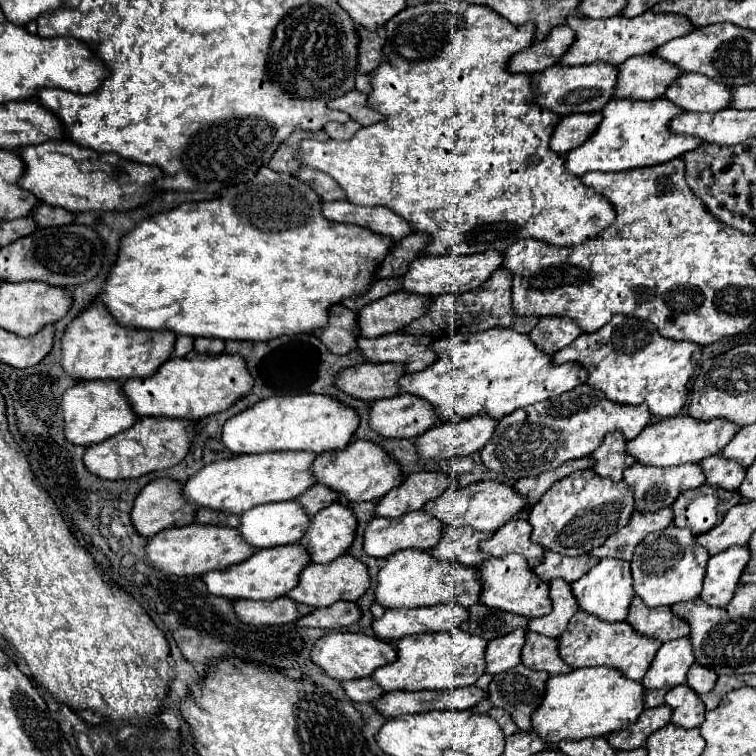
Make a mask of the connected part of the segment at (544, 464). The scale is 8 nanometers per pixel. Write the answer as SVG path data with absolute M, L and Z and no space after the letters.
M580 384L562 396L532 404L530 408L520 408L518 412L504 416L498 422L490 442L482 448L482 462L486 468L504 474L506 478L520 480L524 476L536 476L546 470L554 470L566 460L590 456L594 448L602 444L608 432L622 430L626 440L632 440L650 422L652 416L646 404L614 404L612 400L606 400L602 392L590 388L590 384Z

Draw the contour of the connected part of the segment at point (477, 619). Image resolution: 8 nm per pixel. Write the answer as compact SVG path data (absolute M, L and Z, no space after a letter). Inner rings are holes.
M474 604L468 608L468 620L464 622L464 630L478 632L484 640L494 640L498 636L504 636L516 628L526 628L528 618L502 612L496 608L488 608L484 604Z

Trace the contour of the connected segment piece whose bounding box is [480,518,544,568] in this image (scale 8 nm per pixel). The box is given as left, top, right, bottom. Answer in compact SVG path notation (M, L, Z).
M510 520L504 524L490 540L484 540L480 548L492 556L506 556L506 554L522 554L528 560L530 568L536 568L544 560L544 548L530 540L532 526L528 520Z

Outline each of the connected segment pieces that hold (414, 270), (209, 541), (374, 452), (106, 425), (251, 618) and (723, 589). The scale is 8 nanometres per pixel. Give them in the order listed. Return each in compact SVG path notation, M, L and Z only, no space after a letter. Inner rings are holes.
M482 252L474 256L420 256L412 262L410 270L402 276L402 288L414 294L464 294L482 286L494 270L502 266L502 252Z
M186 524L186 526L174 526L158 532L150 538L146 546L148 560L154 568L174 574L174 576L204 576L210 570L224 570L228 566L240 564L248 560L256 550L246 544L236 528L230 526L206 526L206 524ZM202 572L202 574L194 574Z
M354 440L344 450L318 454L314 460L314 476L320 484L326 484L328 488L340 492L344 502L378 500L392 488L400 486L404 480L400 464L370 440Z
M82 380L68 388L62 398L64 436L72 444L92 446L136 424L138 416L130 412L130 400L122 396L122 382L116 380Z
M288 596L276 598L276 600L238 600L234 602L234 610L238 618L244 624L254 624L254 626L272 626L272 624L288 624L294 622L302 616L308 616L314 608L294 602Z
M734 546L710 556L700 598L712 606L728 604L734 596L746 564L750 562L750 556L752 554L748 546Z

